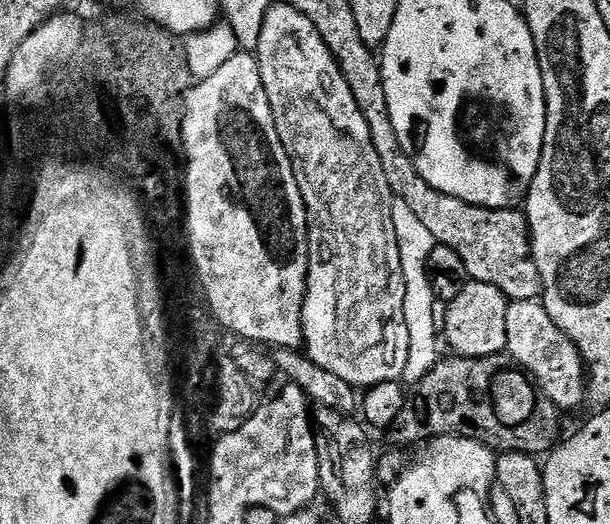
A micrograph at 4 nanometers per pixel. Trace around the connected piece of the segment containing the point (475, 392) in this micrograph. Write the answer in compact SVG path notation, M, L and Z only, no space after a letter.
M503 352L490 357L462 357L455 354L449 357L449 360L437 359L430 374L426 374L422 382L411 385L404 398L402 414L398 414L391 428L387 429L386 436L392 443L389 445L405 450L411 444L423 445L435 440L437 436L462 436L485 444L497 454L525 452L540 458L551 453L561 439L562 412L554 402L537 399L533 416L520 427L501 427L497 420L492 402L492 384L503 370L513 369L511 355Z

